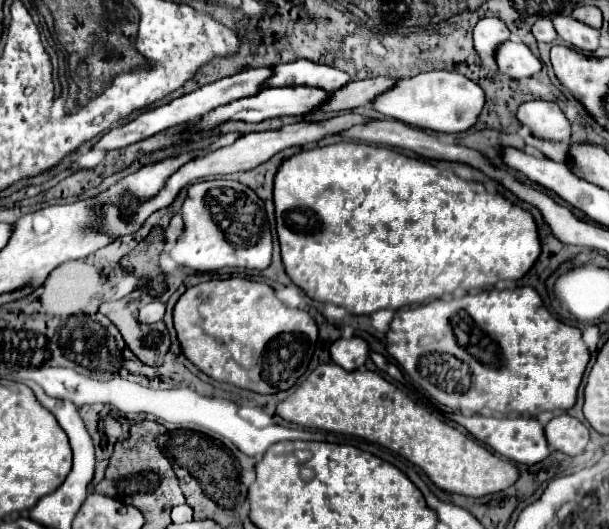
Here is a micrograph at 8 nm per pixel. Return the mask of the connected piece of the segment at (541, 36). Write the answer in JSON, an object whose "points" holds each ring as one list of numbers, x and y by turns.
{"points":[[540,19,540,21,536,21,536,25,532,27,532,33,534,33,534,37,536,37,536,41,546,41,546,43,552,43,552,41,556,41,558,39,558,35,556,35,556,29,554,29,554,25,552,25,552,21,550,19]]}

